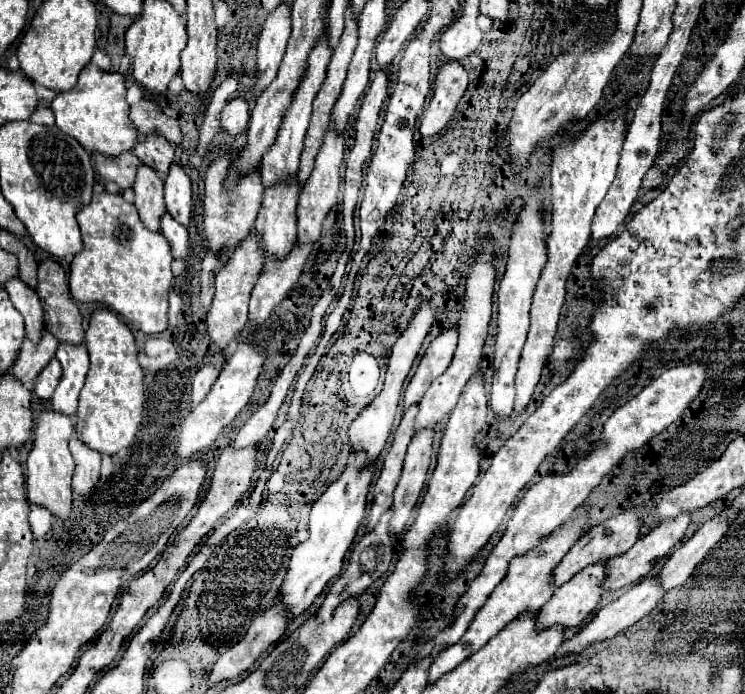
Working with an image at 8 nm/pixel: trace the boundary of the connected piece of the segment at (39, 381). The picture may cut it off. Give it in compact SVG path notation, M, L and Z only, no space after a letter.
M52 359L48 363L48 369L44 369L44 373L40 373L40 377L36 377L36 385L34 385L34 393L40 397L40 399L50 399L58 381L62 377L62 365Z

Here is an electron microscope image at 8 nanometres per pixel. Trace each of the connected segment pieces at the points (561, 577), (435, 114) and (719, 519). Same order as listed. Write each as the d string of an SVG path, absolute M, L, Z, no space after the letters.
M632 507L632 509L624 509L620 515L604 521L602 525L598 525L594 529L594 533L586 533L566 555L564 559L558 563L558 567L552 571L552 585L554 587L560 587L564 583L568 583L576 573L580 573L582 569L586 569L588 565L596 565L604 559L612 559L612 557L618 557L622 553L626 553L638 539L638 521L640 521L640 515L638 515L638 509Z
M448 61L440 67L434 81L434 95L420 117L420 133L432 137L448 125L454 109L468 87L468 73L458 61Z
M724 509L722 513L718 513L714 519L706 521L686 543L682 543L672 557L664 563L664 567L658 571L658 579L660 579L660 587L664 591L670 591L674 587L684 585L684 581L694 573L696 565L704 559L704 555L722 539L722 535L728 529L726 523L726 513L728 509Z

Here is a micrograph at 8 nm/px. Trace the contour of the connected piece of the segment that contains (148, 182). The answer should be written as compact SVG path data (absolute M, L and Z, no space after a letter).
M142 165L134 181L134 195L136 195L134 205L140 213L142 223L150 231L160 231L160 219L166 213L164 181L154 169L148 169L148 165Z

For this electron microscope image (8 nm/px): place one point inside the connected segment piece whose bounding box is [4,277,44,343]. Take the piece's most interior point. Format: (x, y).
(23, 298)

